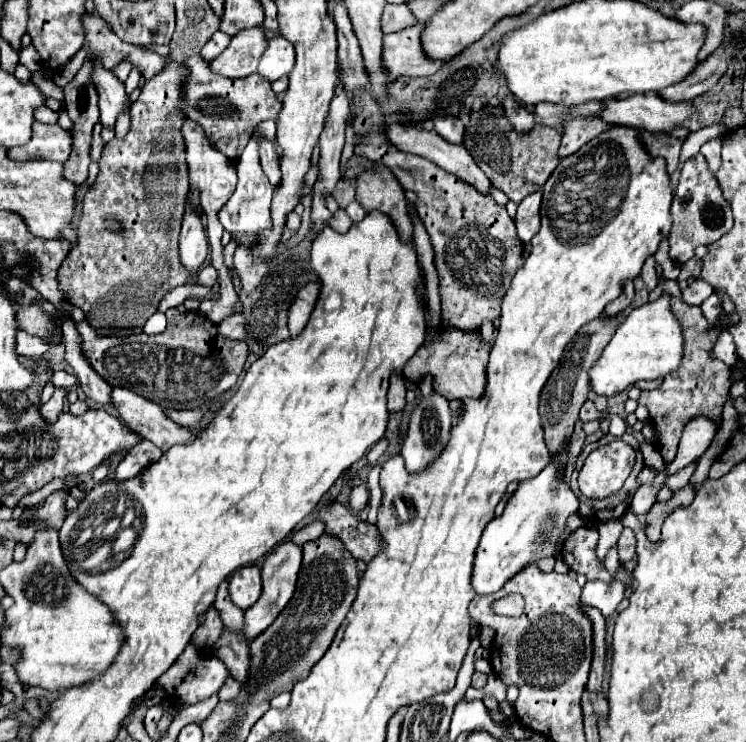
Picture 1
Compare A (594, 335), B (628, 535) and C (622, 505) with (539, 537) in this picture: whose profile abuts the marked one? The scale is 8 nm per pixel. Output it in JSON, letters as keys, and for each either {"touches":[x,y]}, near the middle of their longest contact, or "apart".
{"A":{"touches":[562,446]},"B":"apart","C":{"touches":[575,495]}}

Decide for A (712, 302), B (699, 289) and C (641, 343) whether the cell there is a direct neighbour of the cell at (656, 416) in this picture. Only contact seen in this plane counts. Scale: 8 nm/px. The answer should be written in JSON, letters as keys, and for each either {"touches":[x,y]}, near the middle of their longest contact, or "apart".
{"A":{"touches":[706,318]},"B":{"touches":[689,304]},"C":{"touches":[683,337]}}

